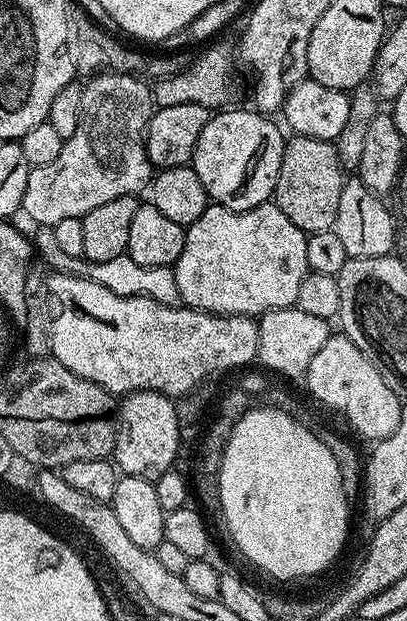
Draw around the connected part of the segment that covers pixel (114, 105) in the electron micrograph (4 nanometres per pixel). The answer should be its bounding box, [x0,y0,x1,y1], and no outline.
[22,72,156,228]

